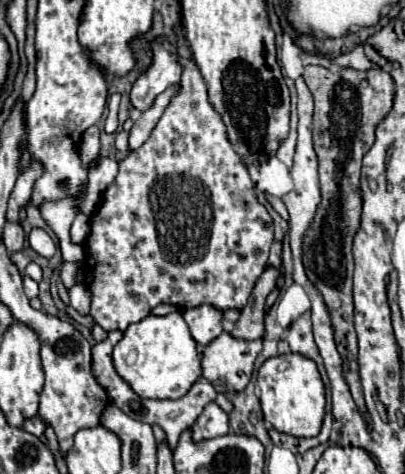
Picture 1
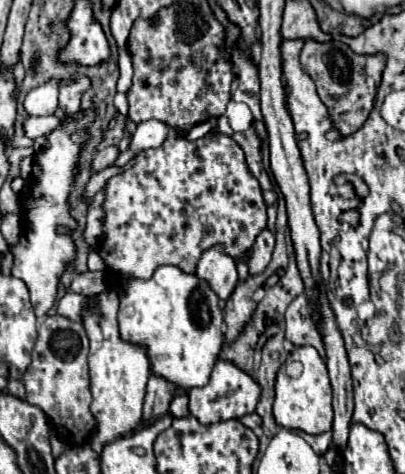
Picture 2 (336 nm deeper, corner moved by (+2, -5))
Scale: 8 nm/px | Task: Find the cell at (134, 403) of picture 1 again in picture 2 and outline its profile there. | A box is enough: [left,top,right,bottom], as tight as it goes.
[169,393,189,417]

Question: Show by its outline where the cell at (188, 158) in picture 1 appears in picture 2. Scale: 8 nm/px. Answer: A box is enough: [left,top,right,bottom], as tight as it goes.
[99,133,267,283]

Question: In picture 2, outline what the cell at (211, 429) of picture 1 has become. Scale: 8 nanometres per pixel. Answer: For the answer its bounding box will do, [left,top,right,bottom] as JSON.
[187,359,261,425]

